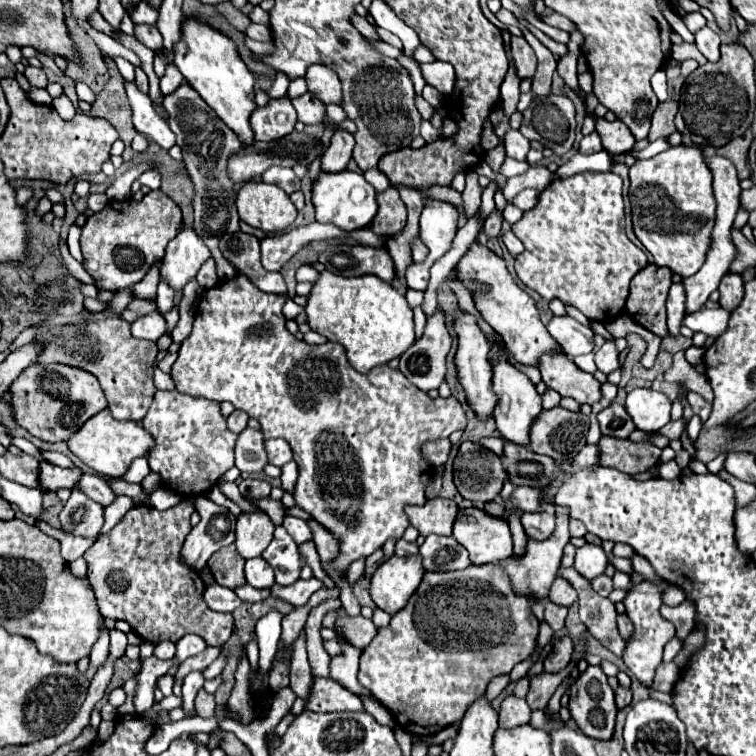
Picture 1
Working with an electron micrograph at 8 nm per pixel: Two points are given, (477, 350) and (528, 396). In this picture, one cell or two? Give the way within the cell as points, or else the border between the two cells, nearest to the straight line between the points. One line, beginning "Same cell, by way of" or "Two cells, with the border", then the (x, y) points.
Two cells, with the border (489, 343), (489, 362), (491, 367), (492, 391), (494, 391), (494, 393), (498, 396), (496, 406), (493, 410), (493, 416)

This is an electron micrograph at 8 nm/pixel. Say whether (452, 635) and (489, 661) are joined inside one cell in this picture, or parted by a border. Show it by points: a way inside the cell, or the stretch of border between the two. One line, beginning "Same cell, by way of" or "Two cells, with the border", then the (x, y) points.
Same cell, by way of (475, 646)

